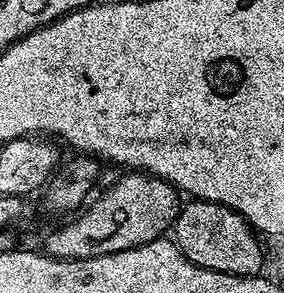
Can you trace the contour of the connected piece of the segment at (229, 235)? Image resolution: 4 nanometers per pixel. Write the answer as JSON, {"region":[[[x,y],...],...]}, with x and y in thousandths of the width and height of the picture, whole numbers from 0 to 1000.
{"region":[[[718,679],[648,689],[616,737],[613,788],[609,823],[644,853],[648,877],[680,891],[680,904],[810,939],[912,939],[923,928],[926,843],[912,833],[915,805],[817,706]]]}

